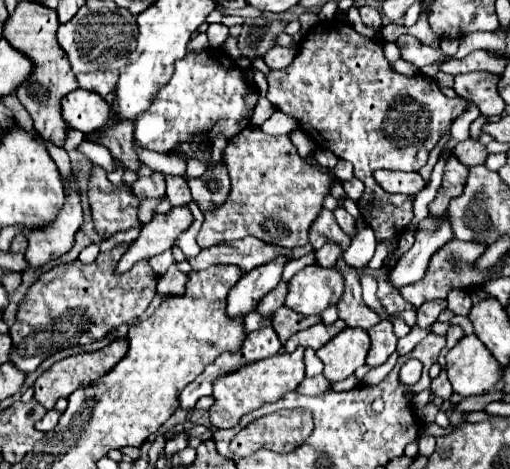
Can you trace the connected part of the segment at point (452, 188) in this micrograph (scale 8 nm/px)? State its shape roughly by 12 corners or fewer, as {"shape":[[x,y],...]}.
{"shape":[[456,157],[444,167],[442,185],[430,203],[430,215],[444,213],[450,199],[464,191],[468,167]]}

